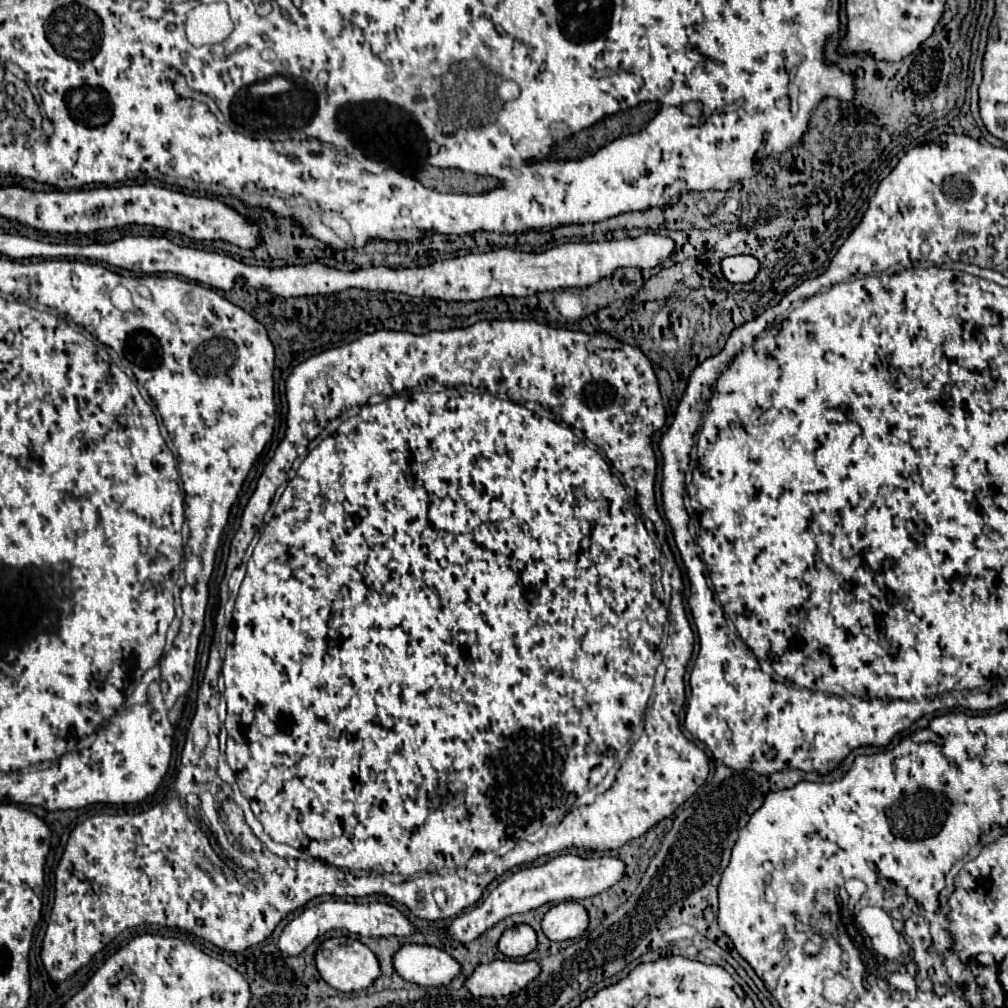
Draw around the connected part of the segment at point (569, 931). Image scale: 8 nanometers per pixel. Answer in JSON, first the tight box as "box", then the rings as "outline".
{"box":[541,900,589,940],"outline":[[[567,900],[549,908],[549,912],[543,916],[541,926],[549,940],[571,940],[579,938],[587,930],[589,916],[585,906],[575,900]]]}

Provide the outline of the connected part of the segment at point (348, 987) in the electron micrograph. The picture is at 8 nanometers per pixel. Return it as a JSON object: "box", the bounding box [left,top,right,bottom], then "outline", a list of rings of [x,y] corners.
{"box":[315,936,381,992],"outline":[[[337,936],[337,938],[325,940],[319,946],[315,960],[317,960],[317,970],[319,970],[321,978],[331,988],[341,990],[341,992],[365,990],[365,988],[369,988],[381,976],[379,962],[377,962],[375,954],[365,944],[361,944],[359,940],[351,940],[351,938],[345,938],[345,936]]]}

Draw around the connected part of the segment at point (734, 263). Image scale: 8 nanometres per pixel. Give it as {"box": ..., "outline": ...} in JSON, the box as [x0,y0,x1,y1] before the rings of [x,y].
{"box":[721,256,759,284],"outline":[[[733,256],[721,262],[721,270],[731,284],[745,284],[757,276],[759,262],[753,256]]]}

